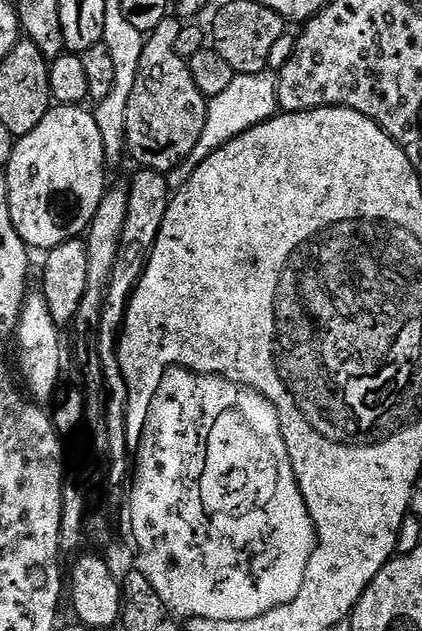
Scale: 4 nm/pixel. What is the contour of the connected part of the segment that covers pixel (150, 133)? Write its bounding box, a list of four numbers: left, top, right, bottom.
[125,25,207,172]

